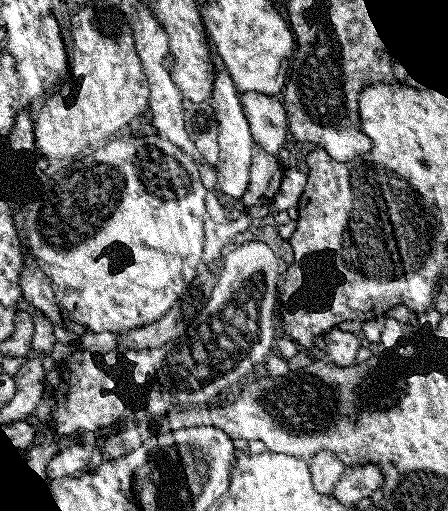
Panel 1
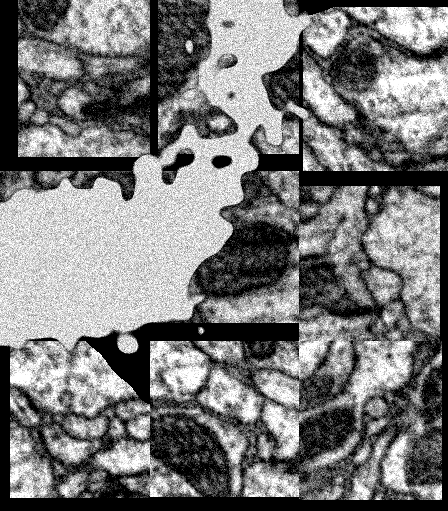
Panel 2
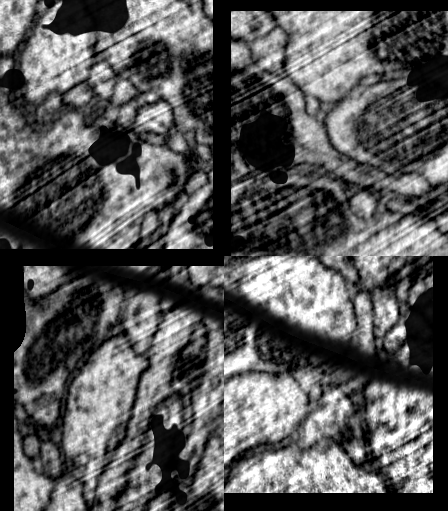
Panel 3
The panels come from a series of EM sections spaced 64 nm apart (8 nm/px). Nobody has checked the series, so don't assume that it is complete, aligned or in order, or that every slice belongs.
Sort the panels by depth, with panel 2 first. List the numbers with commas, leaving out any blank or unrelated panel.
2, 1, 3

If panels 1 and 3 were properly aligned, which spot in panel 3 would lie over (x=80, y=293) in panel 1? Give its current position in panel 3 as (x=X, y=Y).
(x=331, y=326)

